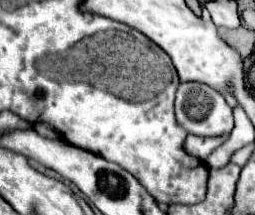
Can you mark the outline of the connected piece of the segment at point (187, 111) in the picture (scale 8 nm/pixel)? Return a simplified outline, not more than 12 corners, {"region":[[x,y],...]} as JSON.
{"region":[[199,82],[179,86],[179,126],[201,138],[233,130],[231,106]]}

